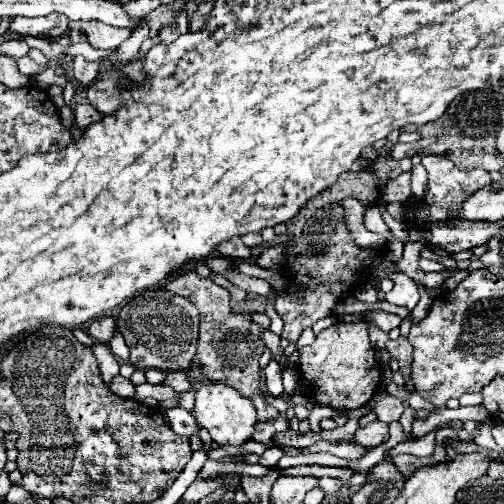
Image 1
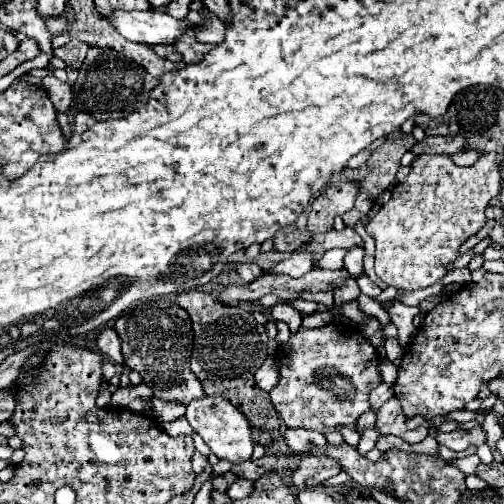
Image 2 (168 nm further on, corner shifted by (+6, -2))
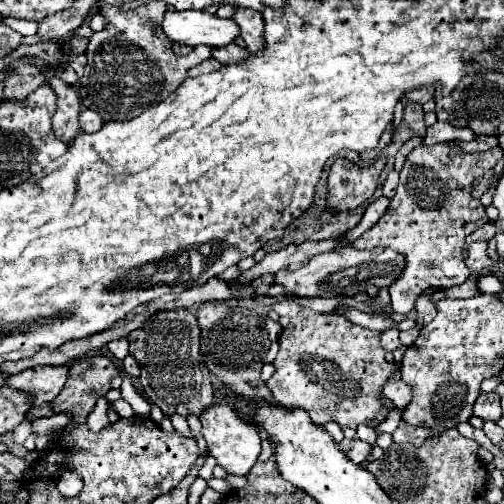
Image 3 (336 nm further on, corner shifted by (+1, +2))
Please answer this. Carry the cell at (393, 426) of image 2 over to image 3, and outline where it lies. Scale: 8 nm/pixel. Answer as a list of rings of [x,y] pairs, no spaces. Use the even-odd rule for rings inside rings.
[[[389,380],[387,384],[385,384],[385,388],[383,388],[383,394],[399,408],[399,410],[403,410],[409,402],[411,402],[411,386],[407,384],[407,382],[403,382],[403,380]]]

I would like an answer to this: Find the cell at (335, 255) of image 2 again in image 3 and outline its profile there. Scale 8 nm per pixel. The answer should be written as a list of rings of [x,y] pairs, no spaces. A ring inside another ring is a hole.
[[[453,142],[417,146],[409,152],[401,170],[397,194],[387,212],[371,230],[351,244],[359,250],[377,246],[393,248],[405,256],[407,264],[401,278],[389,286],[395,312],[407,314],[413,310],[417,296],[425,288],[451,288],[463,284],[471,276],[471,270],[463,262],[463,244],[471,232],[489,222],[483,204],[471,196],[471,186],[487,170],[495,168],[501,158],[503,150],[499,146],[487,152],[465,154]]]

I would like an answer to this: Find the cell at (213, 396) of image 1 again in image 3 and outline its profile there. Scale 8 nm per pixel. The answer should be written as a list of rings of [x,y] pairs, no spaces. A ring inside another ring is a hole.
[[[219,402],[219,404],[213,404],[211,408],[207,408],[199,416],[199,420],[203,424],[201,434],[207,440],[207,450],[217,460],[217,464],[229,474],[247,476],[249,470],[253,468],[253,464],[257,462],[259,452],[261,452],[261,438],[259,438],[257,428],[249,422],[239,420],[237,412],[225,402]]]

